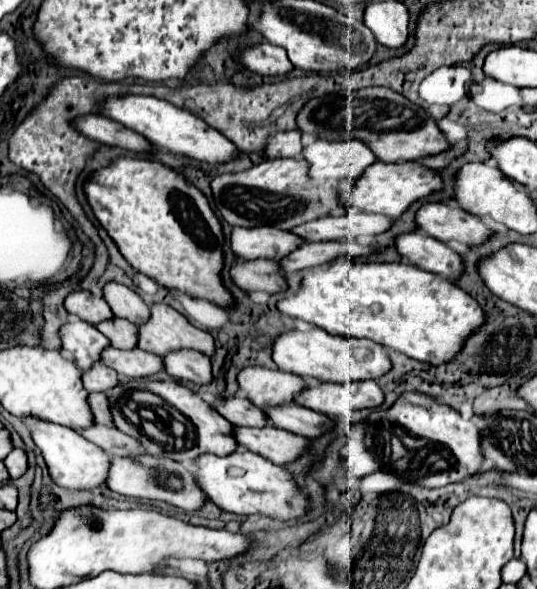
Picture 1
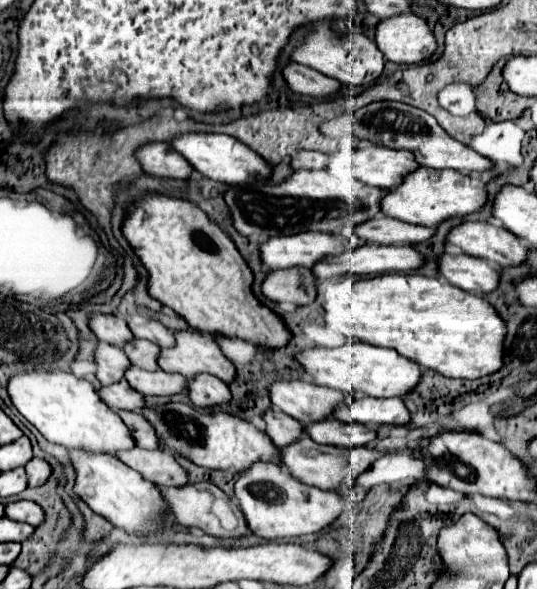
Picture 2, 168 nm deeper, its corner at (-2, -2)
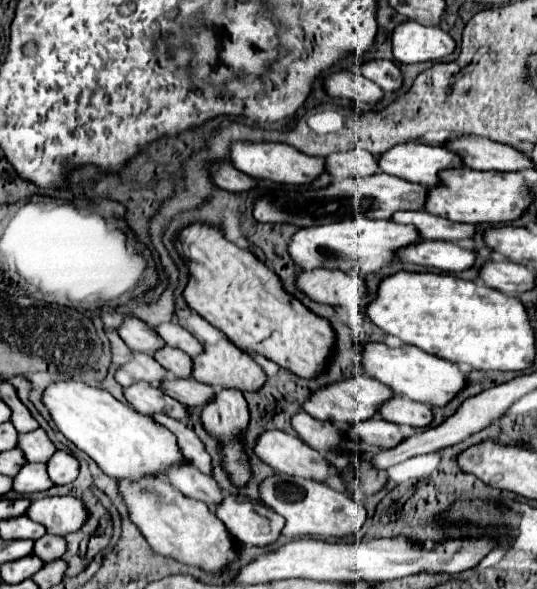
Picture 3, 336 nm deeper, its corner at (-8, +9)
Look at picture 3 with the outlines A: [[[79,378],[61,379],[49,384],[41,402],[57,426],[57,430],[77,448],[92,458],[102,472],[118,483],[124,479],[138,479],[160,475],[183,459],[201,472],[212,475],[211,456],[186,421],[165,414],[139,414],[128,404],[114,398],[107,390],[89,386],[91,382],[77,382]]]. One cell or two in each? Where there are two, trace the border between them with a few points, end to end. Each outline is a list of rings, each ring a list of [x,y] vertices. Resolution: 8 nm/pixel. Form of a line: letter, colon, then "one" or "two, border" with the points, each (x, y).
A: two, border (149, 417), (153, 417), (171, 433), (175, 439), (176, 446), (184, 458)

